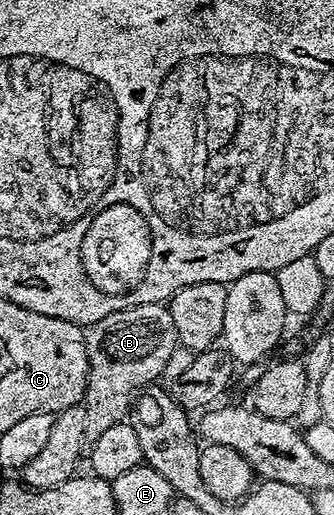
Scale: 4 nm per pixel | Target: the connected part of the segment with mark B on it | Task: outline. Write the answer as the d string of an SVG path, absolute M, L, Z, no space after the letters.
M144 303L136 307L128 307L124 311L109 313L104 319L89 326L85 330L86 350L88 351L88 379L86 380L86 396L84 404L88 415L86 431L87 442L94 442L108 431L108 427L121 425L127 420L132 406L139 393L153 386L154 381L170 365L174 357L174 349L179 348L176 335L176 323L172 323L172 315L165 304Z

